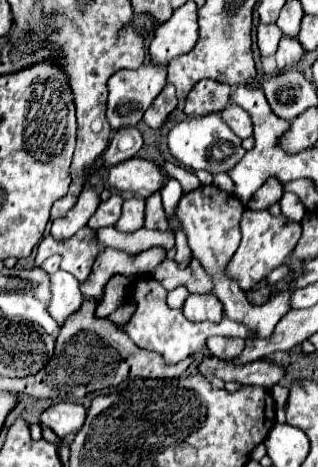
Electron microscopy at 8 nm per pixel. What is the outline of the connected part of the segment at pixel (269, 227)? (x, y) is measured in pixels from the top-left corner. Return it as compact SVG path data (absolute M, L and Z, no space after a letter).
M245 209L241 217L241 245L227 263L225 275L239 283L243 291L253 289L261 279L265 279L275 267L283 265L287 257L293 255L299 239L301 239L301 223L287 221L285 215L273 217L269 211L251 211Z

